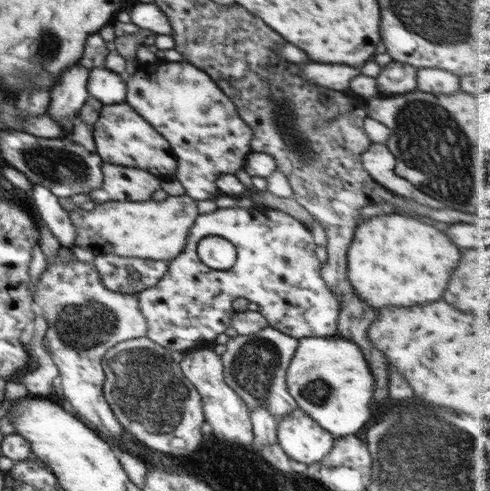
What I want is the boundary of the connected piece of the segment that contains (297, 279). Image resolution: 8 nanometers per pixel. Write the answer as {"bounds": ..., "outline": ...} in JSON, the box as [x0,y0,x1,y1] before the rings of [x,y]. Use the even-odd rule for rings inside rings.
{"bounds":[136,207,341,353],"outline":[[[218,207],[210,214],[199,215],[190,227],[184,250],[169,261],[166,274],[153,287],[136,294],[139,309],[146,319],[147,337],[170,351],[179,350],[183,353],[197,348],[198,344],[212,342],[218,334],[231,326],[232,317],[236,313],[233,309],[235,298],[255,302],[259,306],[258,312],[266,317],[270,327],[292,338],[335,336],[341,301],[321,277],[322,262],[315,253],[317,245],[314,239],[308,227],[286,214],[282,207],[270,207],[265,212],[255,208],[247,210],[240,207]],[[205,236],[221,236],[235,246],[237,259],[232,268],[217,271],[200,260],[197,246]]]}

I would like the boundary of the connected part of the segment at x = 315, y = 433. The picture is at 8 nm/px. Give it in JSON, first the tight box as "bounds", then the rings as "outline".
{"bounds":[278,409,334,464],"outline":[[[301,409],[278,421],[278,444],[292,460],[314,464],[332,451],[334,440]]]}

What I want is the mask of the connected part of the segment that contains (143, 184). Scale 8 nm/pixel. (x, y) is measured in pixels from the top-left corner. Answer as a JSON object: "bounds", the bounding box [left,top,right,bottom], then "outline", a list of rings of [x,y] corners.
{"bounds":[88,162,161,202],"outline":[[[104,162],[102,172],[102,188],[99,188],[99,192],[91,191],[88,194],[94,198],[94,202],[144,202],[150,200],[152,194],[161,188],[161,178],[133,166],[118,166]]]}

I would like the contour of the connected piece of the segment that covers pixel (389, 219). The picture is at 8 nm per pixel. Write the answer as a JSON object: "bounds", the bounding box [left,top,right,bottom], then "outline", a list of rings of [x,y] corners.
{"bounds":[347,214,462,308],"outline":[[[390,214],[357,225],[347,250],[347,277],[355,294],[372,308],[416,306],[434,302],[444,294],[462,249],[440,230],[414,218]]]}

